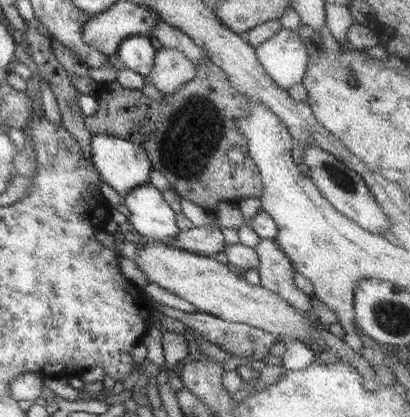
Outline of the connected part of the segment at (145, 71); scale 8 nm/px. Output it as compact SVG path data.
M138 34L128 36L120 42L116 58L120 67L128 68L146 78L153 70L156 52L151 37Z

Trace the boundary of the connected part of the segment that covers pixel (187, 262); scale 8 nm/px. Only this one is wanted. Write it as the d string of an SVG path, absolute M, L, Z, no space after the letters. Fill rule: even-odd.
M151 242L142 249L138 250L138 255L133 259L136 266L144 272L147 282L158 284L160 288L184 298L186 302L191 302L196 306L200 313L212 314L218 318L230 322L240 322L266 330L274 336L278 336L284 343L289 341L302 341L306 339L315 339L320 337L320 328L306 316L302 316L296 308L292 308L286 300L282 300L280 296L266 290L261 284L251 286L244 277L238 277L236 273L231 272L227 265L216 261L213 256L198 256L182 249L178 249L168 243Z

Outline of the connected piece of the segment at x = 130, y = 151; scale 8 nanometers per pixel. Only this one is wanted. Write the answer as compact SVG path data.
M98 134L91 139L91 149L101 179L123 197L136 186L149 182L154 166L144 146L114 135Z

